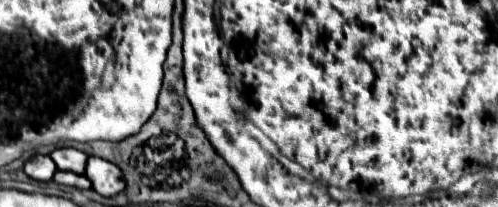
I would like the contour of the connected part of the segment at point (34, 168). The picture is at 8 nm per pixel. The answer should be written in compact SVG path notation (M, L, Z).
M36 154L32 158L26 160L24 164L24 172L34 178L34 180L40 180L40 182L48 182L52 180L54 172L56 172L56 164L50 156L42 156L42 154Z

